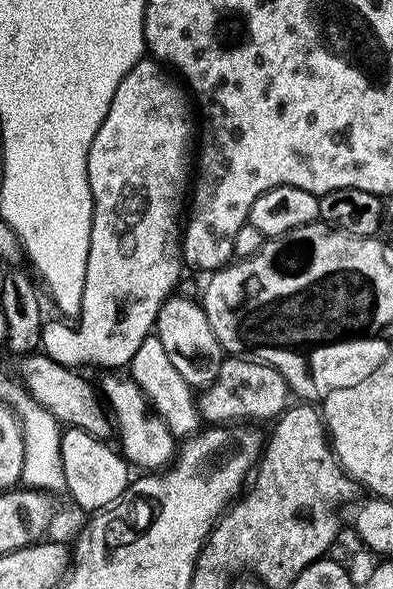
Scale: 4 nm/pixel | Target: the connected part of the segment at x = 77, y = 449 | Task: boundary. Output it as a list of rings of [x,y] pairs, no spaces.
[[[67,427],[60,434],[61,465],[65,469],[65,491],[86,513],[102,511],[111,506],[125,493],[127,484],[133,478],[128,460],[118,450],[115,451],[98,435],[90,435],[80,427]]]

